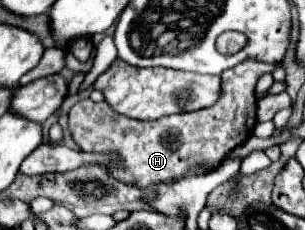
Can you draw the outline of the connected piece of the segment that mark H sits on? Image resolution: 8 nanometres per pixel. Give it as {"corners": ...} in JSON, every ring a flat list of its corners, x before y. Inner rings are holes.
{"corners":[[245,60,221,74,221,100,197,112,163,116,153,122,141,122,115,112,107,102,79,100,69,112,69,130,83,152,117,150,123,158,123,180,139,188,149,188,159,182,173,182,187,174,191,164,217,164,237,144,243,144,255,126,255,84,263,74,271,74,273,64]]}

